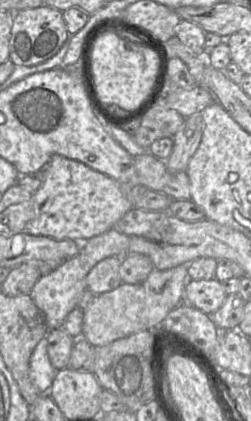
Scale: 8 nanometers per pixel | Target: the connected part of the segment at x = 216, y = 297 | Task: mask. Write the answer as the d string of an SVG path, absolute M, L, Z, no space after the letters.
M215 278L211 280L189 280L184 286L184 301L201 312L212 315L224 303L227 294L223 284Z

